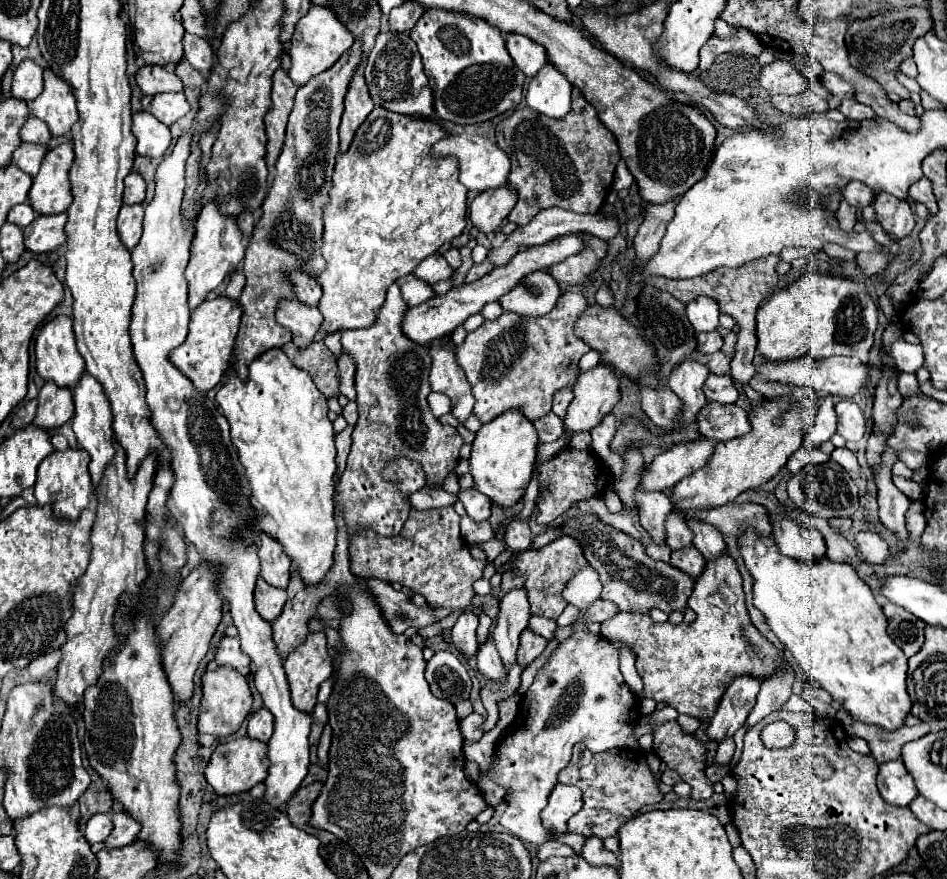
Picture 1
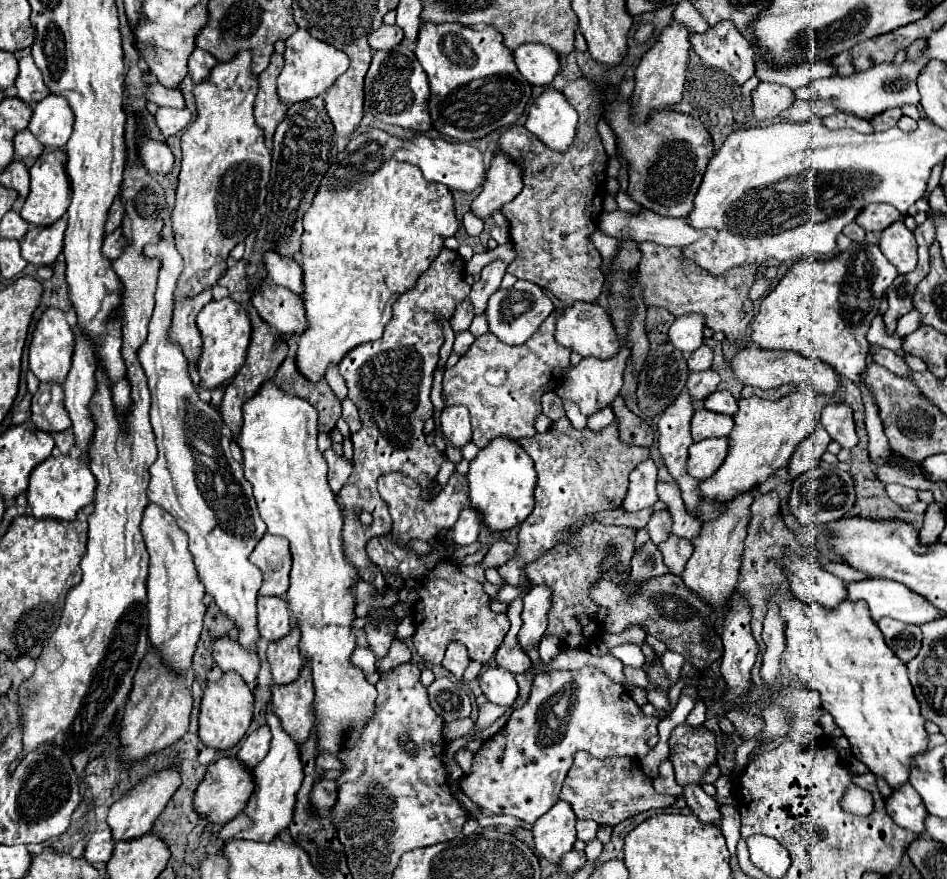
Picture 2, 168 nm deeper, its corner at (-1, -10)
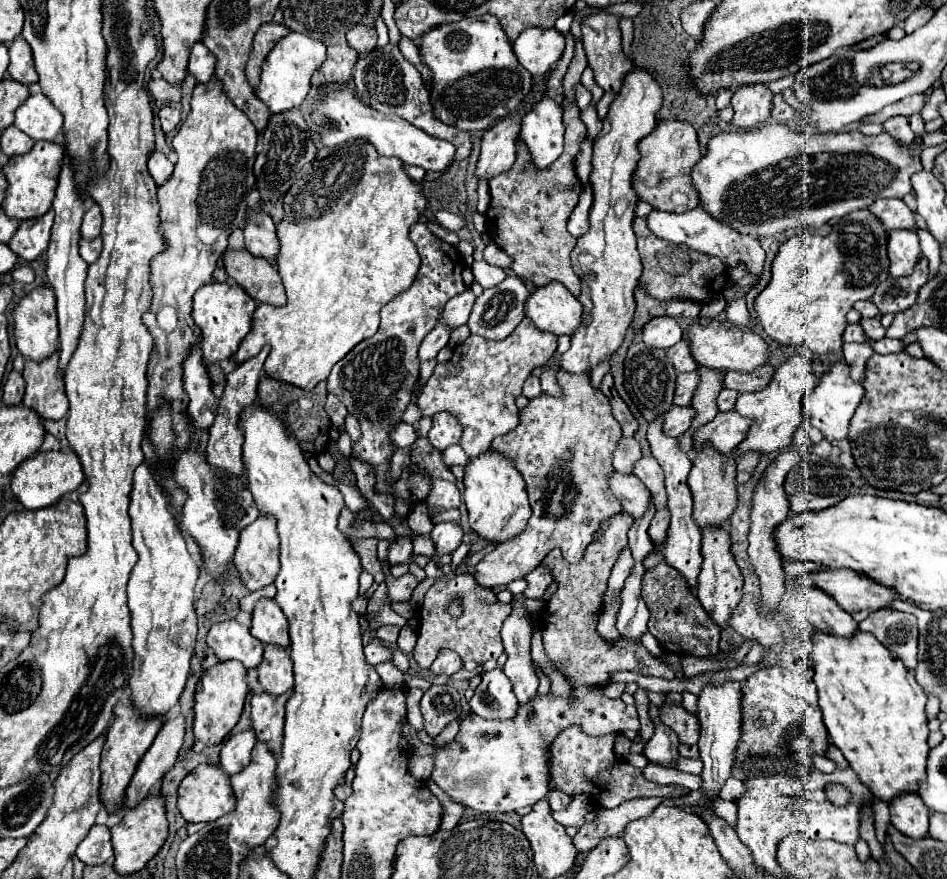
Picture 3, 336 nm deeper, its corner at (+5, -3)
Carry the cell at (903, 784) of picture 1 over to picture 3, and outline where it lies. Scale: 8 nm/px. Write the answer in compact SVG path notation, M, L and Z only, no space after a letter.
M902 795L890 803L890 821L906 837L924 839L928 835L928 807L918 795Z

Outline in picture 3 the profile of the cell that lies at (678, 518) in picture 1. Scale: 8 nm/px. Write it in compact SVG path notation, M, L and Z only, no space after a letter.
M612 471L610 491L616 499L620 499L624 511L630 513L634 519L642 517L648 509L650 491L646 491L646 485L636 475L622 475L620 471Z

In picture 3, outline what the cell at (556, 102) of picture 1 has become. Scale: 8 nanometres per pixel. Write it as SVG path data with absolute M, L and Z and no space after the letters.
M544 95L522 119L520 141L526 145L536 169L546 169L562 155L564 123L560 107Z

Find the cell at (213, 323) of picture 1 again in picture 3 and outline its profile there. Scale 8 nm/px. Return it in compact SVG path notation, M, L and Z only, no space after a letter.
M214 281L214 283L208 283L208 285L200 287L194 293L192 319L202 331L200 349L202 349L204 361L208 365L216 363L216 361L222 361L222 359L230 359L238 351L242 339L252 329L254 311L256 311L256 301L242 287L238 287L236 283Z

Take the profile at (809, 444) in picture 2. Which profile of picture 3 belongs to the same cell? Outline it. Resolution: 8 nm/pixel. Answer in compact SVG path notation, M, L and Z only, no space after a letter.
M792 449L790 453L784 453L780 451L778 457L766 467L763 477L757 484L754 493L752 495L752 511L750 511L750 533L748 533L748 557L750 557L750 563L760 579L760 587L762 587L762 611L764 613L770 613L772 609L778 607L782 595L784 595L784 573L782 573L782 557L778 555L776 551L776 543L774 543L774 537L772 537L772 531L776 525L780 525L786 517L788 517L788 511L790 511L790 503L786 499L786 493L784 493L784 477L786 473L802 459L802 455Z

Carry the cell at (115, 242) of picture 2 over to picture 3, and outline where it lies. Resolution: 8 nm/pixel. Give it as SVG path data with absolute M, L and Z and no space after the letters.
M96 237L96 239L92 239L92 241L88 241L88 239L82 239L82 241L80 241L80 257L82 257L88 265L98 259L100 251L102 251L102 239L100 239L100 237Z

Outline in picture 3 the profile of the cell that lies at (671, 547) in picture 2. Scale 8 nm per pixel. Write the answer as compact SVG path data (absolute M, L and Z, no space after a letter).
M666 507L662 509L656 509L652 521L650 521L650 529L648 529L648 535L650 539L656 543L656 545L662 545L666 541L666 529L668 529L668 523L670 523L670 513Z

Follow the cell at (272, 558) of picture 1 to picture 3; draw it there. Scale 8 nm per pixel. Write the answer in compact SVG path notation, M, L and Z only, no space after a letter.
M260 515L254 523L250 523L250 527L244 527L234 553L234 565L248 591L258 591L274 583L280 571L280 559L278 559L278 533L272 515Z

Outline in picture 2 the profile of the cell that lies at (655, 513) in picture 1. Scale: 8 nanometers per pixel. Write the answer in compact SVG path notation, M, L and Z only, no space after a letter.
M652 458L636 466L630 474L630 486L628 494L622 502L624 510L642 510L650 508L658 502L656 498L656 466Z

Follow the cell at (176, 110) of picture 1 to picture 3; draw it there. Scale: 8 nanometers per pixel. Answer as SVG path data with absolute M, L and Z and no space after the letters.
M162 107L160 113L160 123L162 123L162 131L168 133L172 129L176 129L180 125L180 111L178 109L172 109L172 107Z

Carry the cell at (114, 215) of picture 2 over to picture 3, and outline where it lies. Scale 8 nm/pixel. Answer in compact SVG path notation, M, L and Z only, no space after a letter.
M90 205L88 211L84 213L84 221L82 221L82 239L94 239L100 235L100 225L102 225L102 215L100 215L100 207L98 205Z

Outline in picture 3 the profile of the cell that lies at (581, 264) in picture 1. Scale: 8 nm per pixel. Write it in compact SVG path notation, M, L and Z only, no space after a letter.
M582 39L576 41L576 51L568 73L564 77L564 153L546 169L536 169L526 147L518 141L516 143L516 161L510 171L496 175L490 179L490 207L486 211L486 231L490 239L504 249L512 259L512 271L534 285L546 285L550 281L560 281L574 297L580 295L580 277L572 271L570 253L576 245L576 239L568 233L566 221L572 209L578 203L582 183L574 173L574 157L578 153L580 143L588 135L586 125L580 121L580 109L574 101L574 87L580 83L580 75L586 69L588 59L582 49Z

